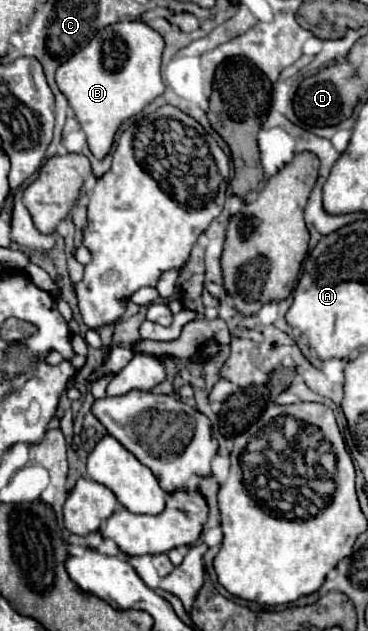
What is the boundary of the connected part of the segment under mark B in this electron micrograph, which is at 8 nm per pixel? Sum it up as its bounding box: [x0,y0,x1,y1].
[56,21,164,159]

